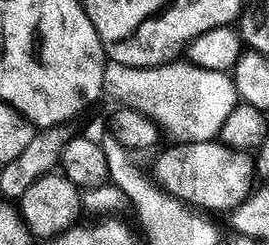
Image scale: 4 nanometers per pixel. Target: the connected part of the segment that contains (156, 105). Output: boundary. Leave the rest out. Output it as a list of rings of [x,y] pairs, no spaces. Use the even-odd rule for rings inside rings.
[[[108,61],[104,67],[104,93],[112,96],[114,100],[125,109],[137,109],[151,117],[168,134],[174,136],[177,142],[185,141],[210,141],[219,134],[222,123],[230,111],[238,104],[236,88],[231,76],[227,72],[219,73],[209,69],[200,69],[197,65],[183,63],[165,63],[151,65],[149,69],[139,69],[123,65],[117,61]]]

